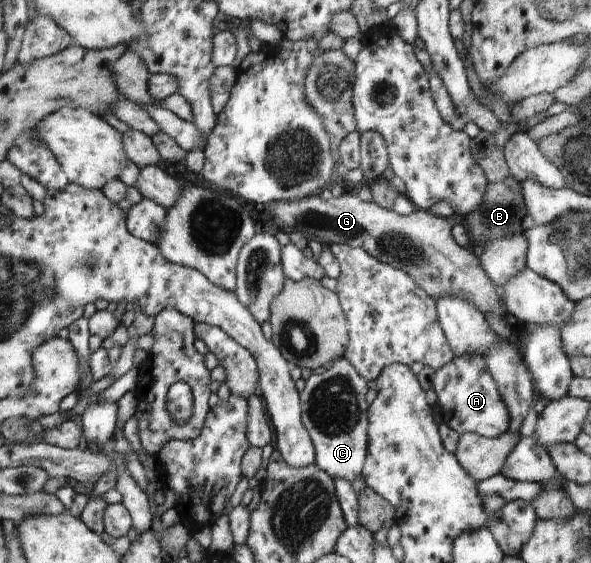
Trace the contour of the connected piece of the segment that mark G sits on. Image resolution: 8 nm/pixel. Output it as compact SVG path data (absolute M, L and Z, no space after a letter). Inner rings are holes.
M348 192L326 201L310 195L289 202L268 203L264 209L270 219L273 217L274 225L280 231L296 229L305 233L309 239L316 239L328 247L349 244L364 248L383 263L404 269L434 300L450 295L468 299L486 314L503 311L499 288L486 276L479 259L452 238L454 217L446 219L423 210L402 216L380 207L374 201L363 201L358 195Z

